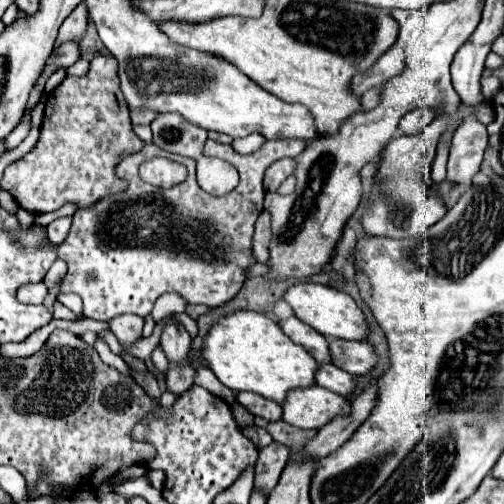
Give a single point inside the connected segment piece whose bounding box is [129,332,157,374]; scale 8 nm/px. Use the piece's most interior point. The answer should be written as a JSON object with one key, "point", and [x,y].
{"point":[142,349]}

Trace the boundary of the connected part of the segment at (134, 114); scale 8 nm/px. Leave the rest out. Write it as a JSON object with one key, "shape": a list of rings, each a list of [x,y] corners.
{"shape":[[[131,110],[131,122],[135,126],[137,124],[151,124],[153,118],[157,118],[157,114],[151,110]]]}

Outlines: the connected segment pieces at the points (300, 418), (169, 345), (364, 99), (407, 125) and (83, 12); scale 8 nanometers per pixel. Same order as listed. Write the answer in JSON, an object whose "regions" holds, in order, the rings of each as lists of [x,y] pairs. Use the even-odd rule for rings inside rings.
{"regions":[[[[317,384],[291,390],[281,404],[283,420],[297,428],[319,430],[337,414],[347,414],[349,404],[345,396],[333,394]]],[[[167,324],[163,334],[161,334],[161,342],[159,342],[161,350],[165,352],[167,360],[175,366],[185,364],[187,354],[189,354],[189,346],[191,346],[191,336],[187,334],[187,330],[181,324]]],[[[371,88],[371,90],[367,90],[367,92],[361,96],[361,110],[363,110],[363,112],[365,112],[365,110],[371,110],[371,108],[377,106],[377,102],[379,102],[379,90],[377,90],[377,88]]],[[[417,108],[407,112],[399,122],[401,134],[419,134],[433,120],[433,112],[427,108]]],[[[81,2],[73,14],[61,24],[59,28],[59,36],[57,36],[57,42],[55,42],[55,48],[59,48],[63,42],[67,40],[79,40],[85,36],[87,32],[87,26],[89,26],[89,10],[87,10],[87,4]]]]}

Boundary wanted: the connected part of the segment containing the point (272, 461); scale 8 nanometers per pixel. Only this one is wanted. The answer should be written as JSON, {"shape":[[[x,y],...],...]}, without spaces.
{"shape":[[[272,442],[259,450],[257,464],[255,464],[255,488],[269,496],[269,492],[279,482],[279,476],[289,460],[289,447]]]}

